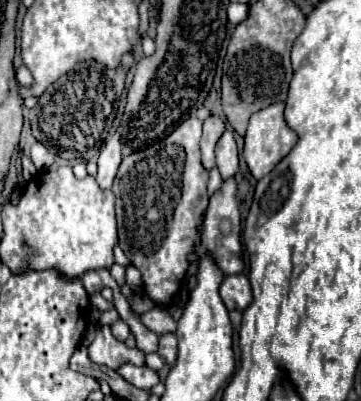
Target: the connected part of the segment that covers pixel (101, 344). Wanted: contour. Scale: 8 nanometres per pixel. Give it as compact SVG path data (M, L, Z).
M109 325L95 326L95 340L89 346L89 358L95 364L105 364L109 368L119 368L123 364L145 366L145 354L139 348L127 348L115 340Z

